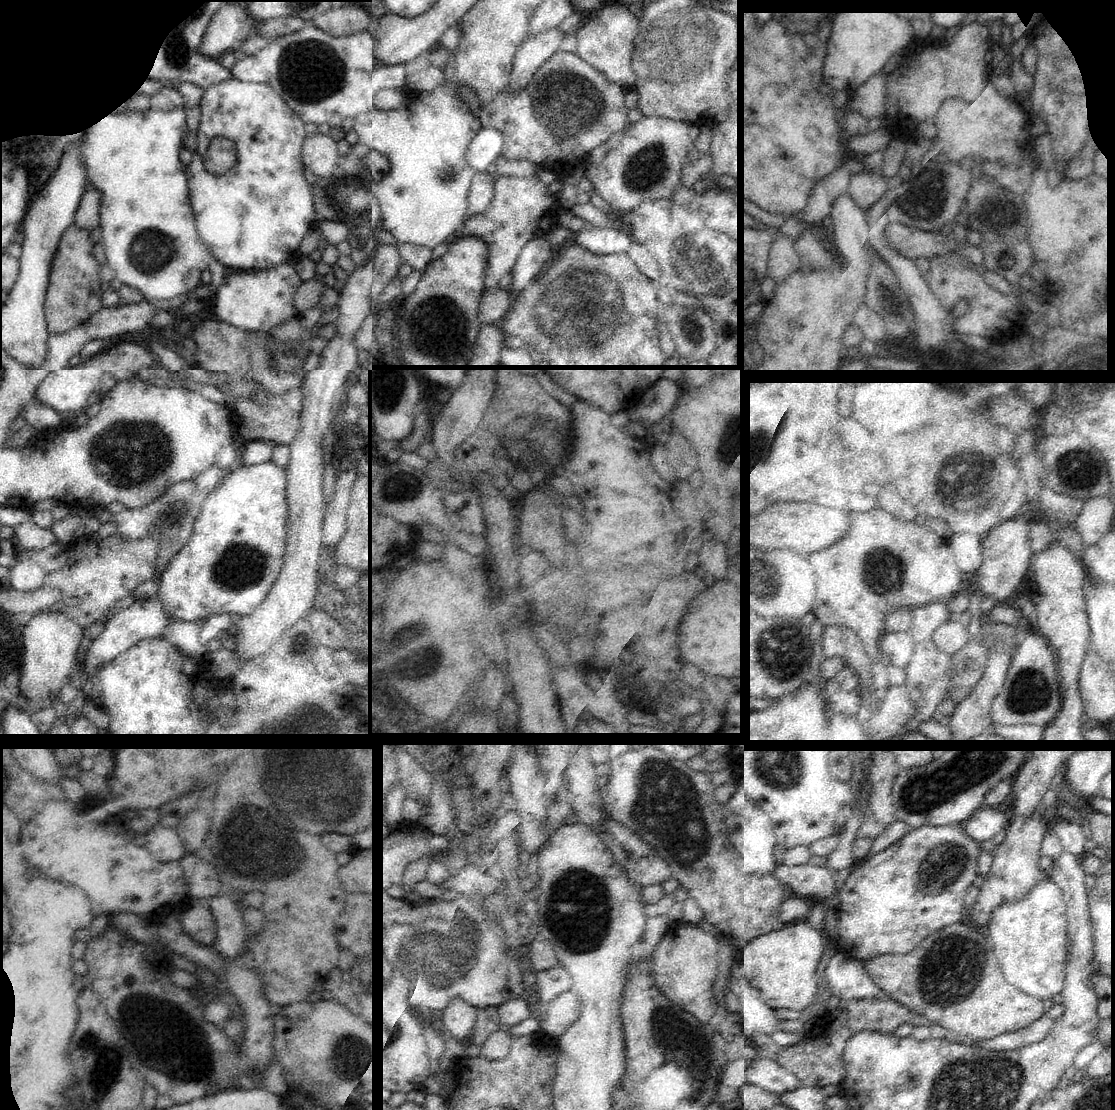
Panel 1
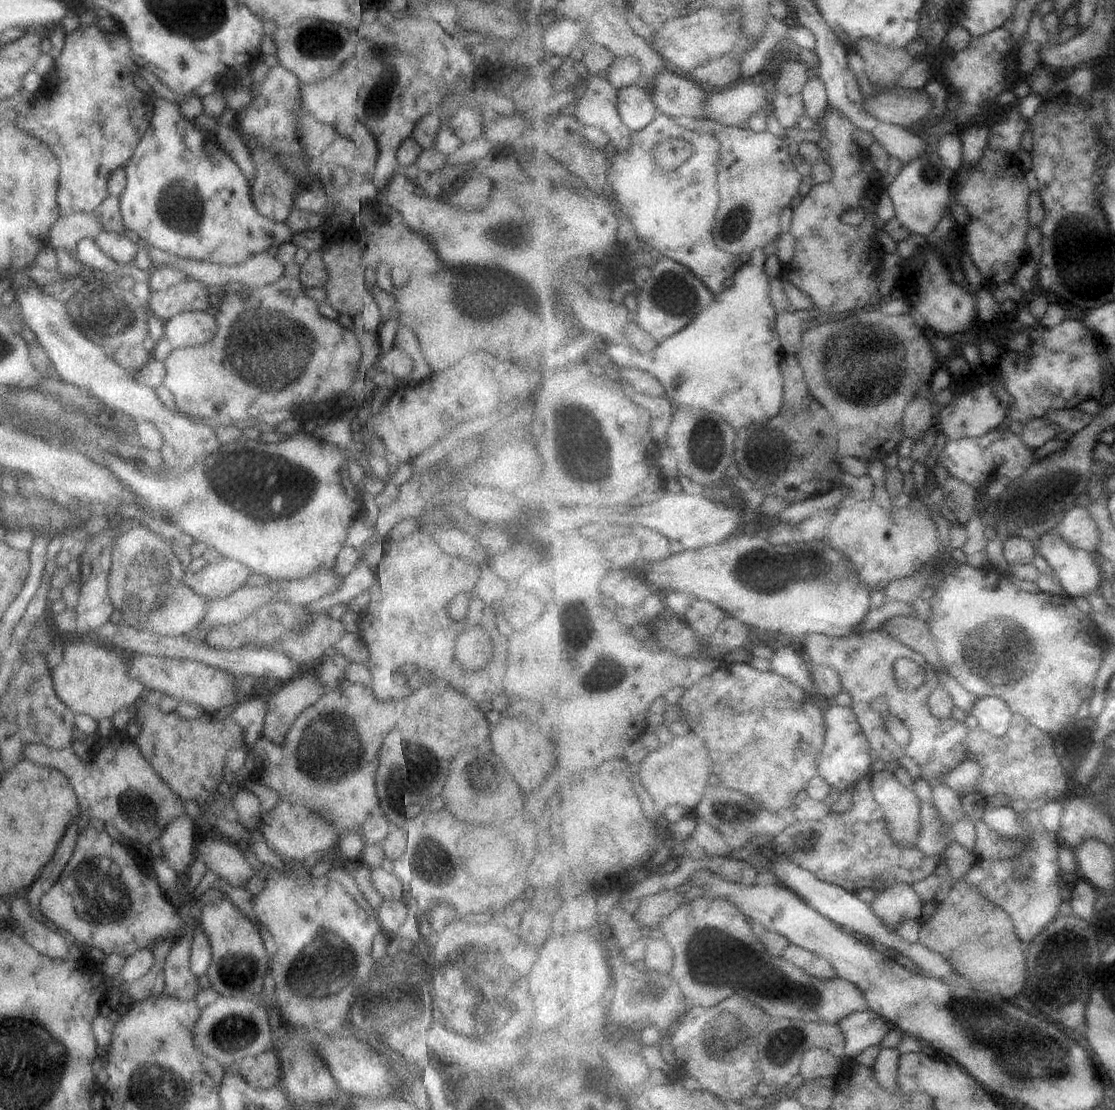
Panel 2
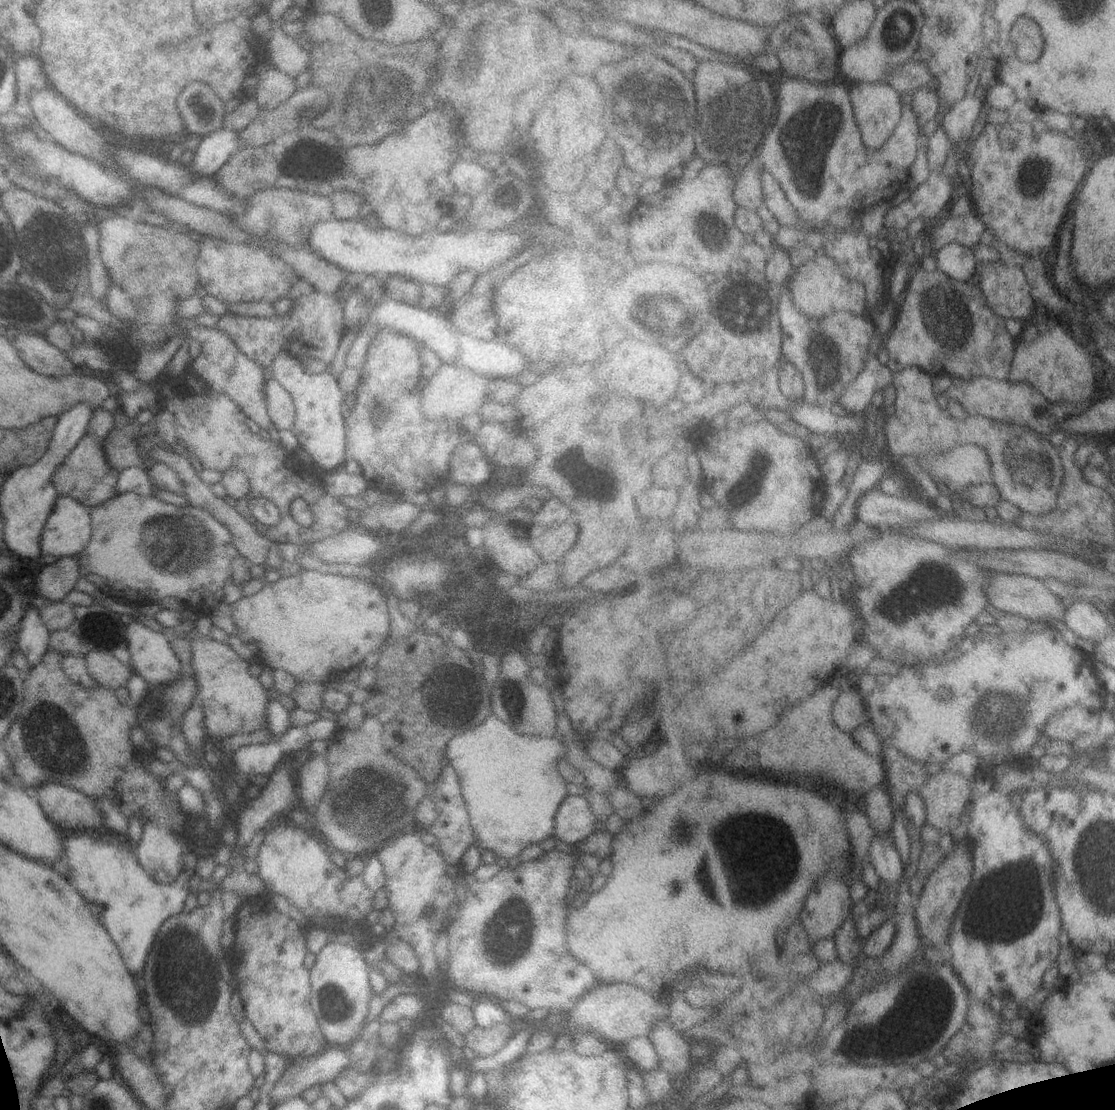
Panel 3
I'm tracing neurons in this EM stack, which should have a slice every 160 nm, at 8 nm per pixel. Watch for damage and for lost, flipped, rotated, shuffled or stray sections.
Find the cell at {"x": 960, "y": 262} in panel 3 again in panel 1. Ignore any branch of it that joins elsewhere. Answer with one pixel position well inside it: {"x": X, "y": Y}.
{"x": 985, "y": 823}

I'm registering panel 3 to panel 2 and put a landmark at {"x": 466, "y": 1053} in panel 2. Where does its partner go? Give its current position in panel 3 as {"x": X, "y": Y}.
{"x": 649, "y": 45}

